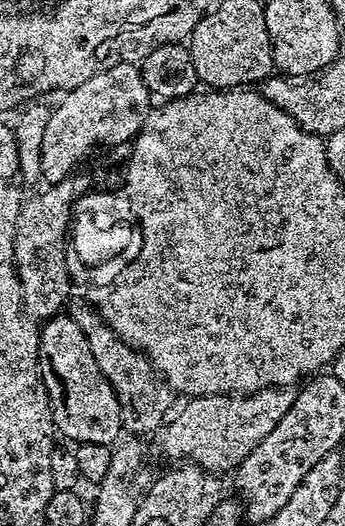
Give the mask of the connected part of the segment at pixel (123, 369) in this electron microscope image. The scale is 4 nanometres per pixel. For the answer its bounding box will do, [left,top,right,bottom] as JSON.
[65,301,172,435]

